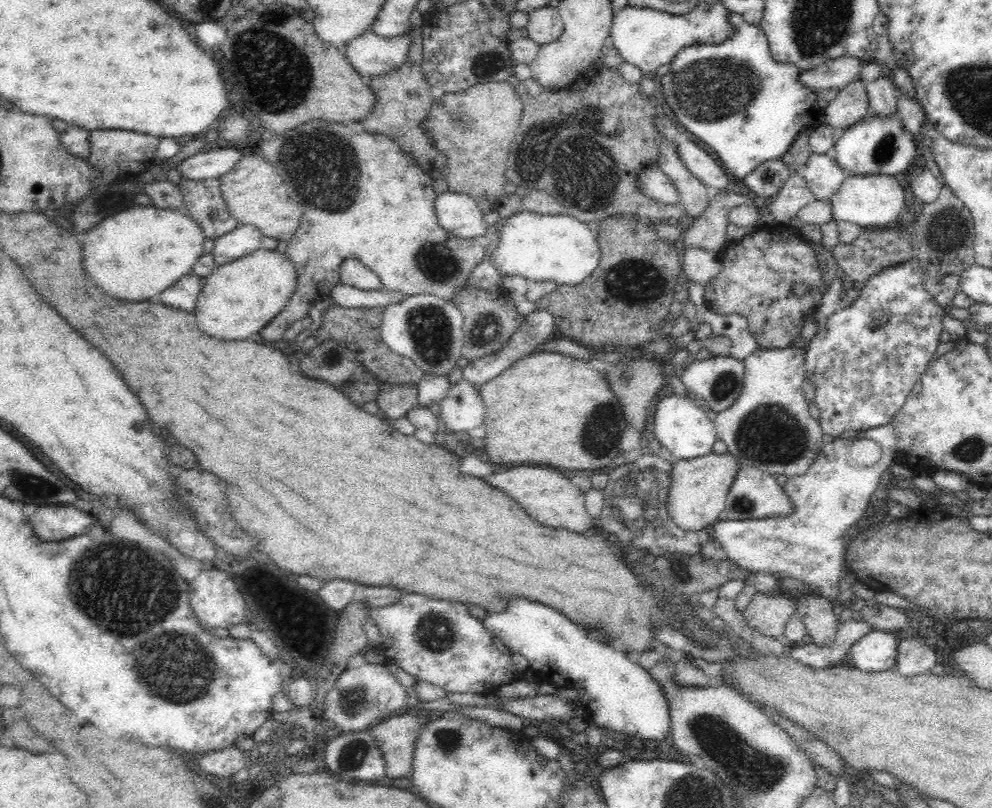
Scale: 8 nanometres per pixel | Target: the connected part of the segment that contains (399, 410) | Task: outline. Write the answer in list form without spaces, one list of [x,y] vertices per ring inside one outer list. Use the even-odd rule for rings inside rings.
[[[389,385],[383,387],[375,401],[379,407],[379,413],[389,421],[398,418],[406,418],[412,408],[417,407],[417,385]]]

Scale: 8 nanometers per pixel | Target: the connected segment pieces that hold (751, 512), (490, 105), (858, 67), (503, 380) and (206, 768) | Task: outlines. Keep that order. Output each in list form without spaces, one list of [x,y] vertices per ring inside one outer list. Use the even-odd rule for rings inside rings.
[[[739,464],[734,483],[730,484],[726,496],[724,518],[732,520],[760,519],[768,518],[768,516],[786,516],[790,512],[792,512],[792,501],[790,501],[790,497],[786,496],[784,489],[777,484],[774,475]]]
[[[507,80],[485,82],[435,100],[429,117],[421,124],[433,146],[448,157],[442,176],[448,191],[471,196],[484,214],[496,211],[505,196],[505,166],[522,113],[522,101]]]
[[[854,58],[828,60],[810,71],[802,71],[798,83],[812,91],[841,89],[859,78],[864,62]]]
[[[540,351],[536,353],[530,353],[525,357],[519,358],[514,364],[506,367],[496,378],[490,379],[485,382],[480,390],[480,397],[486,408],[486,428],[488,428],[488,434],[486,434],[486,454],[492,462],[498,462],[498,464],[544,464],[544,466],[554,466],[556,470],[558,468],[566,468],[566,470],[595,470],[606,467],[613,463],[614,458],[619,455],[619,442],[620,434],[622,430],[626,428],[626,422],[624,422],[624,414],[622,414],[622,406],[620,402],[616,400],[616,396],[610,392],[606,380],[594,372],[590,368],[588,362],[584,360],[578,360],[578,358],[564,355],[560,352],[554,351]]]
[[[237,746],[223,748],[219,751],[208,751],[196,760],[194,769],[208,777],[230,777],[242,768],[248,768],[251,762],[250,756],[238,749]]]

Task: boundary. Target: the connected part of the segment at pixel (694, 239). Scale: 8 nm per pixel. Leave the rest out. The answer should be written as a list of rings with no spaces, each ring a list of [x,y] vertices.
[[[742,191],[712,192],[712,198],[706,211],[681,236],[684,248],[700,248],[720,252],[726,245],[726,228],[728,212],[738,206],[755,206],[763,209],[761,201],[750,193]]]

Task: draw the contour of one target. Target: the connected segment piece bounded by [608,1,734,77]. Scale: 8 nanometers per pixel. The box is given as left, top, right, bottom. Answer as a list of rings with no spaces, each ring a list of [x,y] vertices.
[[[702,1],[700,6],[693,8],[685,15],[672,15],[652,8],[638,8],[626,6],[619,10],[612,18],[612,26],[608,41],[627,64],[636,66],[643,77],[655,76],[655,71],[662,65],[672,63],[680,48],[705,42],[706,44],[720,44],[724,42],[734,27],[728,21],[728,9],[719,1],[706,4]]]

